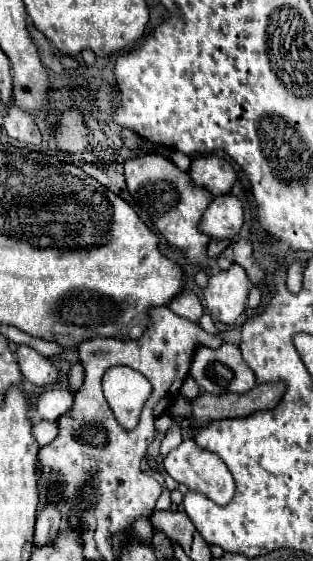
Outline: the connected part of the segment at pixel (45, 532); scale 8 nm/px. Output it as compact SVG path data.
M47 503L37 513L37 525L35 525L35 545L49 545L59 533L59 521L61 511L55 507L55 503Z

